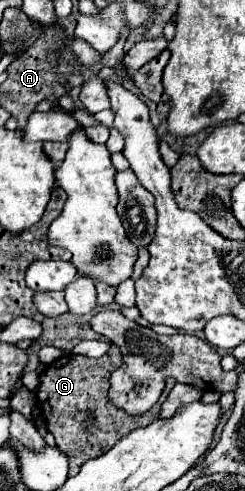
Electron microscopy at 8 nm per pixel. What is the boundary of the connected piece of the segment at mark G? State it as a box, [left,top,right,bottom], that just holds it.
[35,345,161,475]

